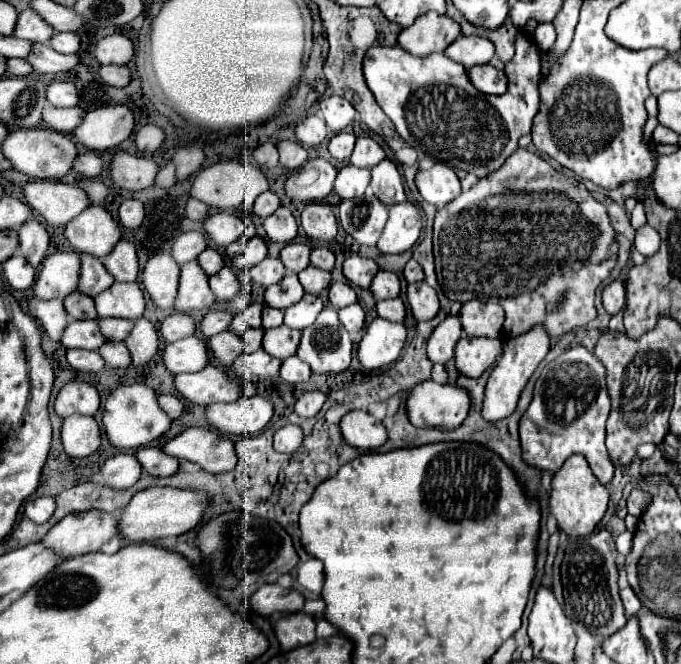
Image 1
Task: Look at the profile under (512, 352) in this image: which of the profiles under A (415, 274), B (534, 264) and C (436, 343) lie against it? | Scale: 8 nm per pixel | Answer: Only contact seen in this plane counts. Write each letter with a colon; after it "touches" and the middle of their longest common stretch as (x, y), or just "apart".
A: apart
B: touches (529, 329)
C: apart

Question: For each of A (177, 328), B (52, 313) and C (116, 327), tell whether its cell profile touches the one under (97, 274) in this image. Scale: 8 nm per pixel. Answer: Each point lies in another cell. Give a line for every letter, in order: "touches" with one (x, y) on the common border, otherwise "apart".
A: apart
B: apart
C: apart

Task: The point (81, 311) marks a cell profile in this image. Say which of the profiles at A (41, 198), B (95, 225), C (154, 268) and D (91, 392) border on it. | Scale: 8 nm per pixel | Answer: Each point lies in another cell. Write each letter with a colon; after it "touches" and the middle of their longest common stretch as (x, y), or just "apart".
A: apart
B: apart
C: apart
D: apart

